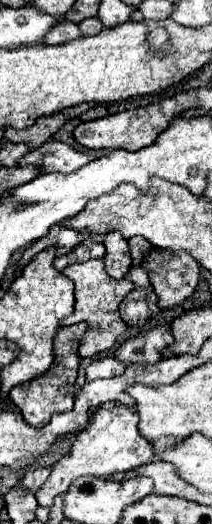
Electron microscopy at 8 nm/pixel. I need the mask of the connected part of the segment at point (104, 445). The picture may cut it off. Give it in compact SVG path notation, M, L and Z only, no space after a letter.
M116 404L112 410L98 408L94 412L94 422L86 426L82 432L78 432L70 456L64 456L58 460L58 464L52 466L52 474L48 476L46 484L36 492L36 500L40 506L50 508L56 494L62 494L70 488L70 484L80 476L108 476L114 472L128 472L142 464L150 464L154 458L154 446L148 440L138 440L138 412Z

